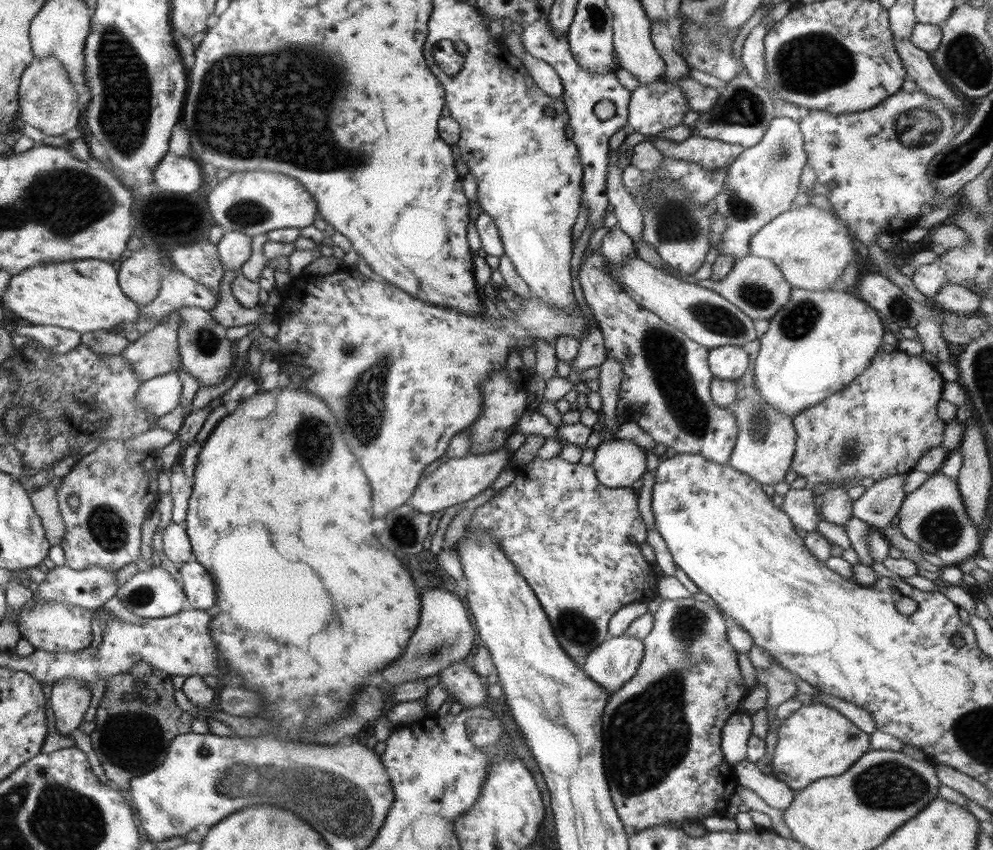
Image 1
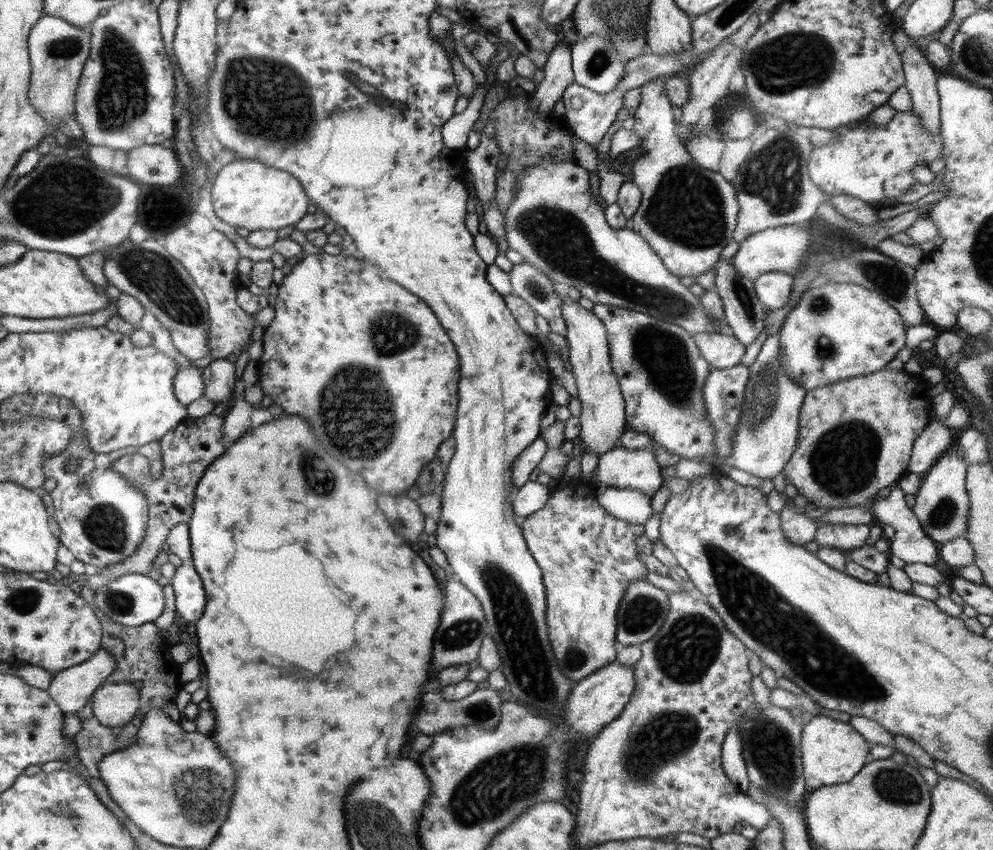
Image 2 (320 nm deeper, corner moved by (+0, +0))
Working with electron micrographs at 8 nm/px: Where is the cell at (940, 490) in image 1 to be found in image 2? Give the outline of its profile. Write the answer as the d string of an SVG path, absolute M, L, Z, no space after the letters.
M953 442L925 474L915 494L916 506L912 508L922 530L939 545L962 538L968 529L969 496L965 485L967 464L959 455L958 444Z

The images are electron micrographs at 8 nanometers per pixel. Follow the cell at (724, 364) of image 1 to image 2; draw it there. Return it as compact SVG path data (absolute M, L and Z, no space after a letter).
M729 332L692 333L701 355L714 369L733 367L741 364L746 346Z

